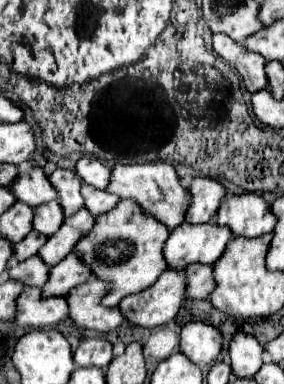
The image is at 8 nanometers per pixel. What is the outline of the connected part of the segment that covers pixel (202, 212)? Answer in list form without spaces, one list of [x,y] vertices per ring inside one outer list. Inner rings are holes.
[[[194,177],[190,187],[190,201],[184,215],[186,223],[210,223],[216,217],[216,207],[224,197],[224,187],[208,177]]]

